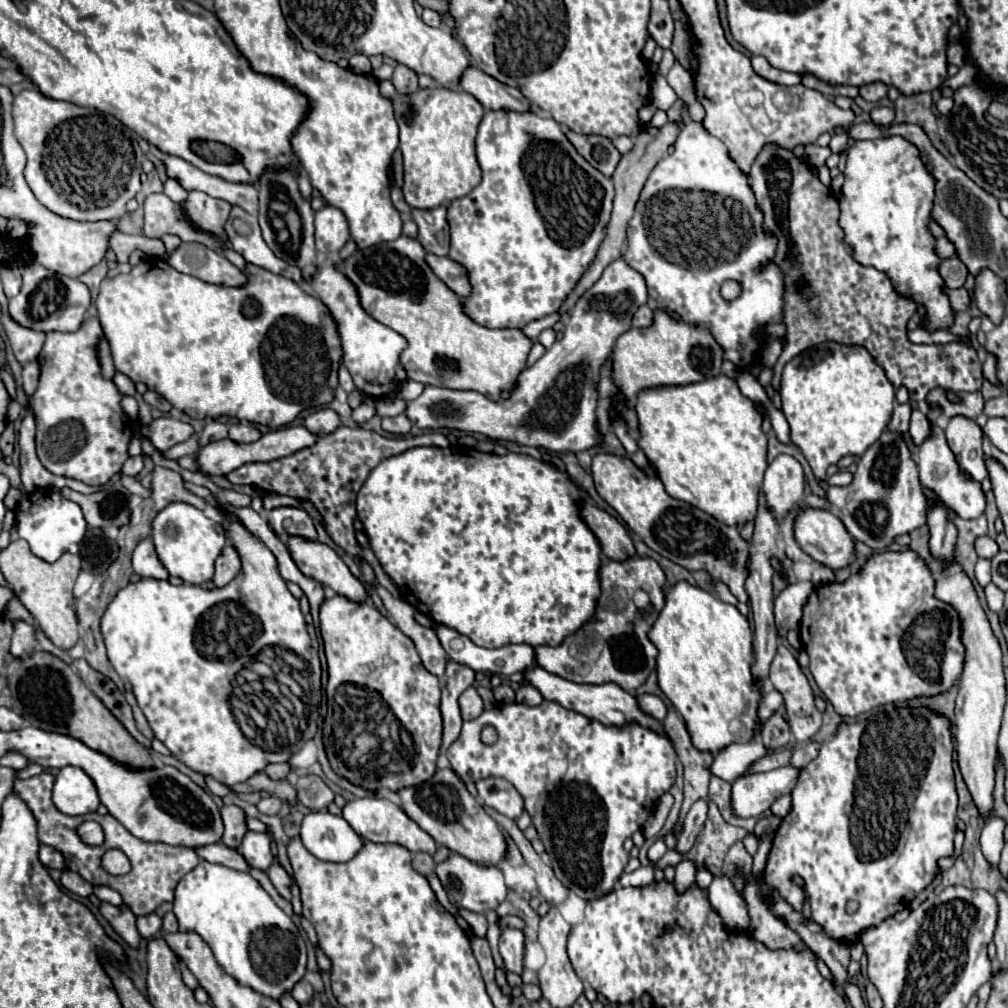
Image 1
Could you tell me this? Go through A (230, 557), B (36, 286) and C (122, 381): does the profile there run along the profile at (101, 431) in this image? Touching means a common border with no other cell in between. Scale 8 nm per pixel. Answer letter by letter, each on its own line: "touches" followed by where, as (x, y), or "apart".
A: apart
B: touches (67, 331)
C: touches (116, 387)

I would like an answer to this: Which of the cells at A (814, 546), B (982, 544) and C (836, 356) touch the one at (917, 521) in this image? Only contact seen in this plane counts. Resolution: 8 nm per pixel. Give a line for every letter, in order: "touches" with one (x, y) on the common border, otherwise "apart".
A: touches (842, 523)
B: apart
C: touches (872, 443)

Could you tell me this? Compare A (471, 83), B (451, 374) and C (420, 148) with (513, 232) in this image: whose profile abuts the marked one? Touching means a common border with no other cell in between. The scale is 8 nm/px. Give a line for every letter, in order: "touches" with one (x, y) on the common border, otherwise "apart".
A: touches (509, 110)
B: touches (484, 325)
C: touches (477, 162)

